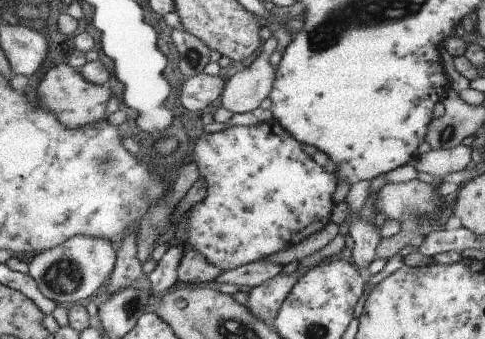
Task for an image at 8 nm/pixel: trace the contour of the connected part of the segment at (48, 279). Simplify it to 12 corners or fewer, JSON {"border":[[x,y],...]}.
{"border":[[79,235],[28,258],[58,304],[93,298],[110,282],[117,248]]}

